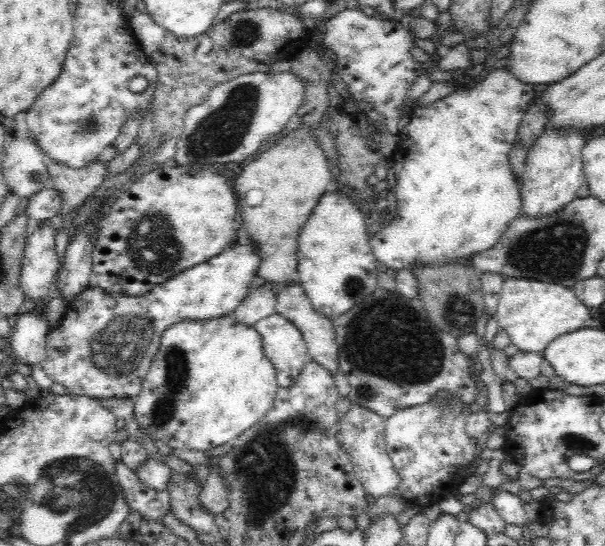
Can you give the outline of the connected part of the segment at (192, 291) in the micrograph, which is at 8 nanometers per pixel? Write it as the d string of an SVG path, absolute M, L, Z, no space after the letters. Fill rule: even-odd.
M249 235L246 236L248 239L245 243L233 242L211 260L185 269L183 273L157 284L141 296L111 293L97 286L87 287L79 295L75 295L75 299L67 304L58 326L45 337L46 356L40 363L43 372L53 383L63 385L67 394L87 396L95 400L110 397L134 398L141 391L141 382L149 371L153 356L157 353L164 329L181 320L208 320L231 314L247 297L252 289L251 281L258 276L262 258L258 253L258 247ZM63 348L68 352L60 356L58 350Z

